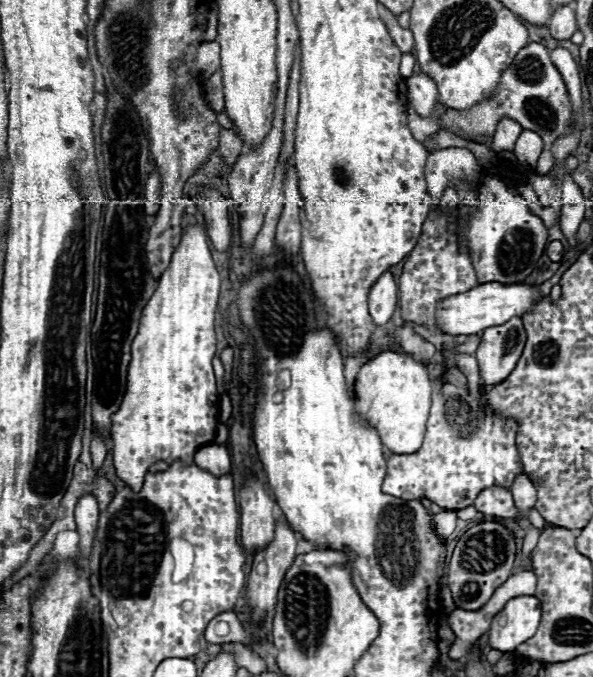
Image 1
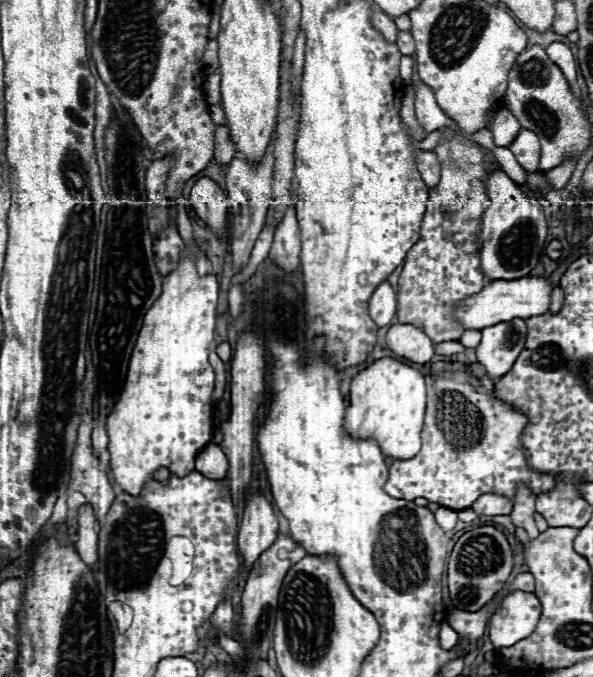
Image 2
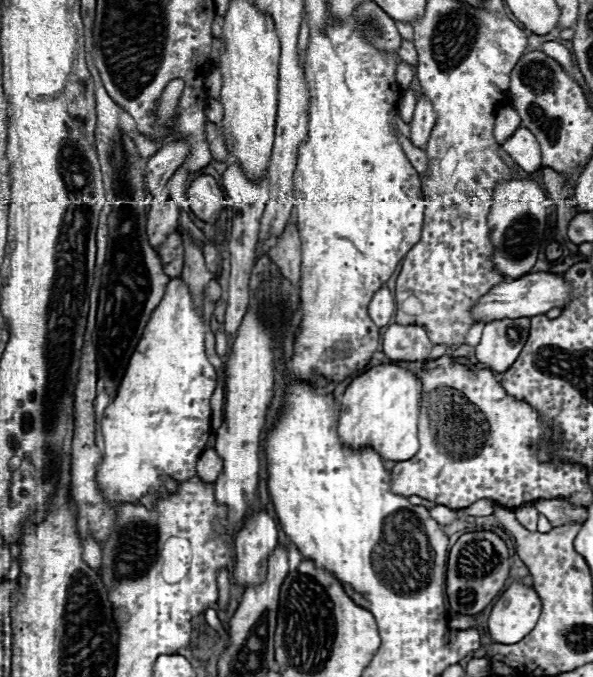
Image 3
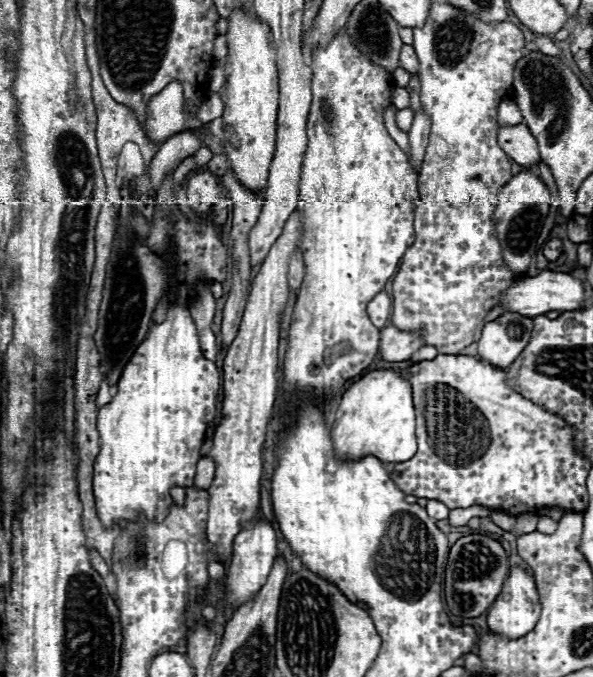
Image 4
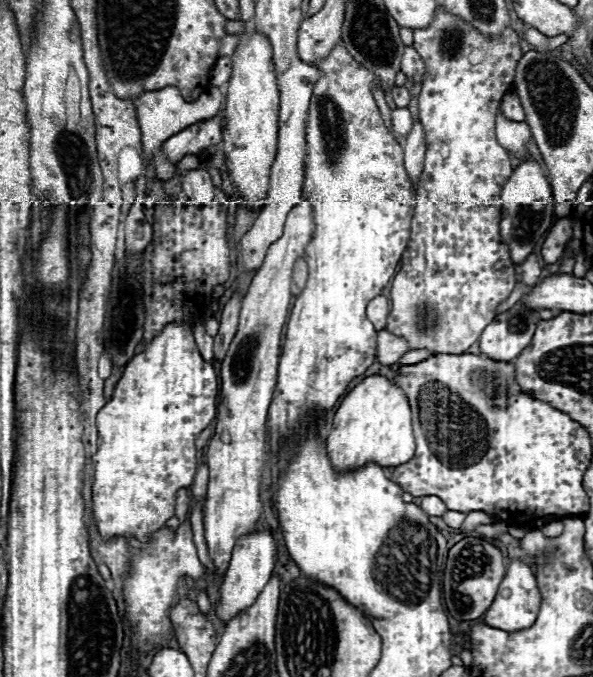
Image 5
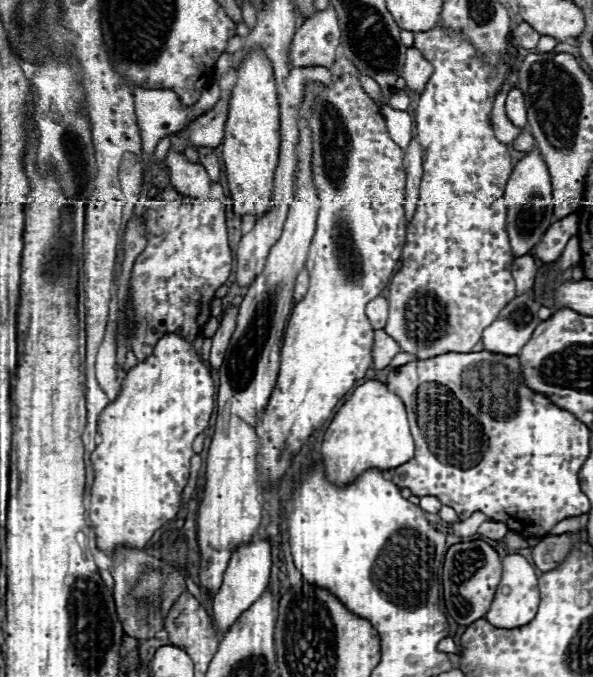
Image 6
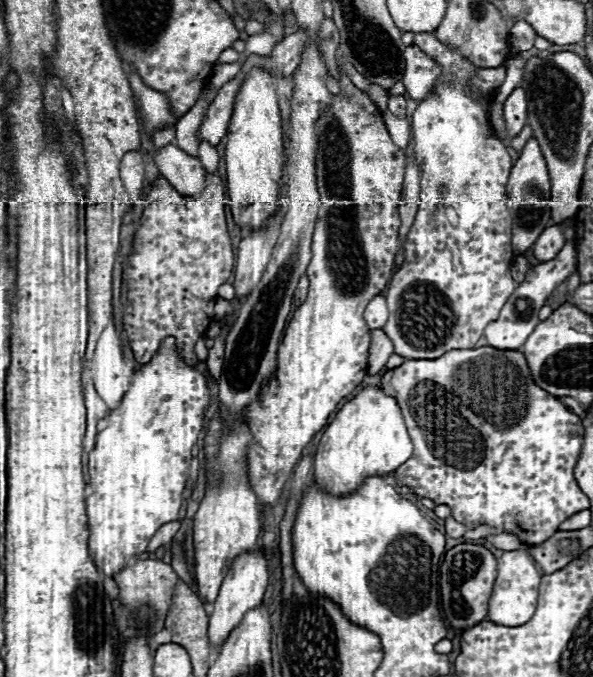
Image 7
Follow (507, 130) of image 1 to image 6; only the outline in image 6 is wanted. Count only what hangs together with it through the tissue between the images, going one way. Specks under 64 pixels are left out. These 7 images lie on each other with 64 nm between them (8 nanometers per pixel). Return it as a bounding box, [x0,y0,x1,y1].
[506,90,526,126]

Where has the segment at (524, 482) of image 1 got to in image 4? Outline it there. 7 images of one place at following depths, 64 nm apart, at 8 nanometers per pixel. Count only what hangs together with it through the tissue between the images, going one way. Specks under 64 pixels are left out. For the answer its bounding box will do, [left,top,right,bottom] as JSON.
[516,512,538,532]

